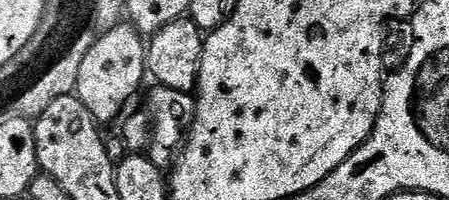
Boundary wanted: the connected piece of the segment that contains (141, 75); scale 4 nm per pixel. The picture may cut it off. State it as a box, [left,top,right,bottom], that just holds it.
[76,25,146,124]

